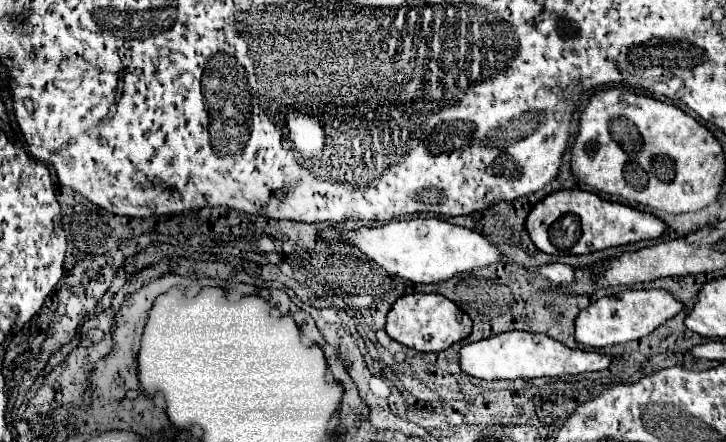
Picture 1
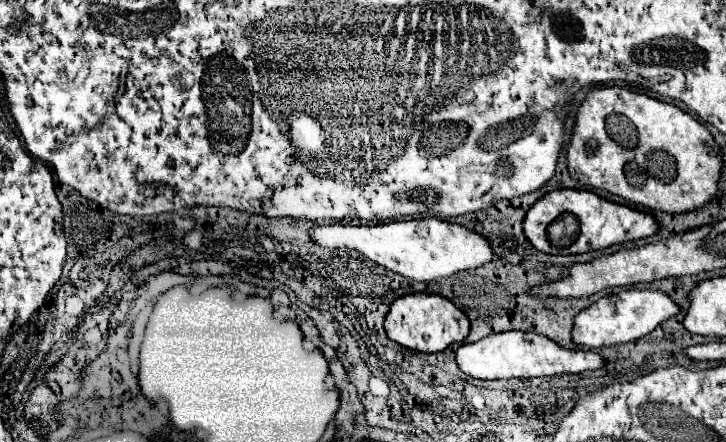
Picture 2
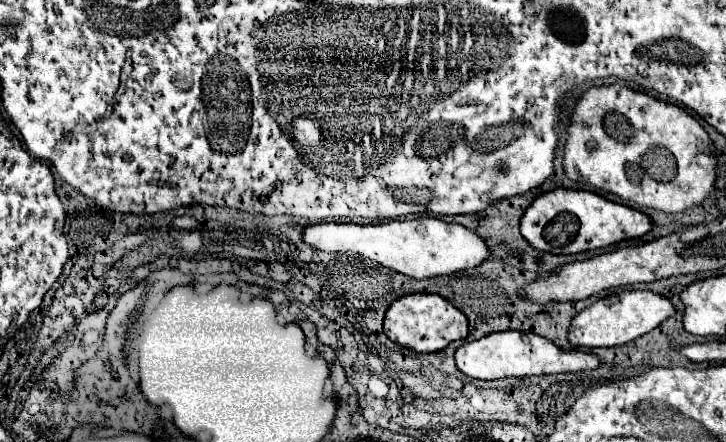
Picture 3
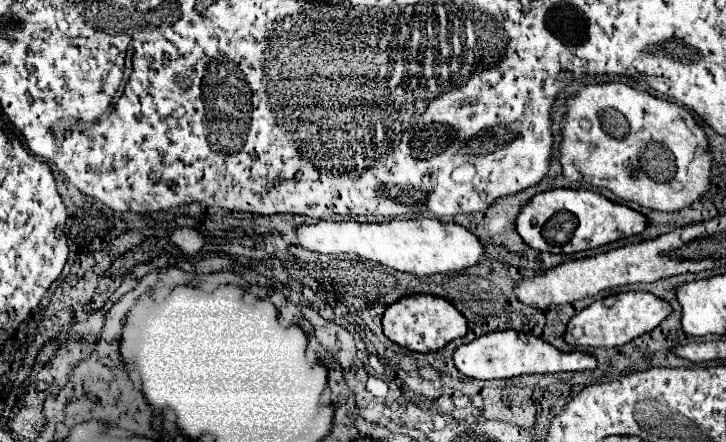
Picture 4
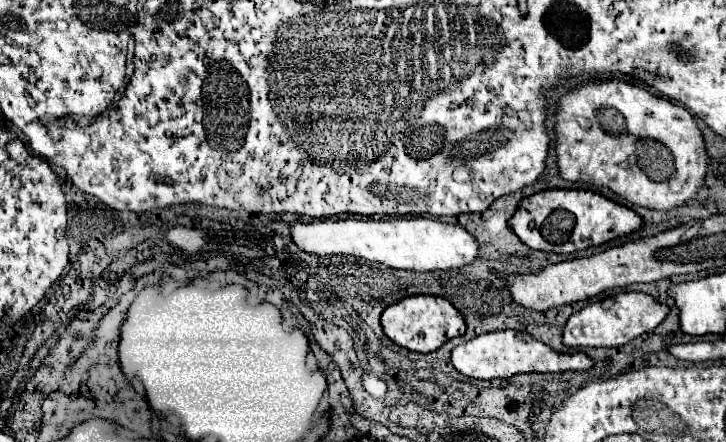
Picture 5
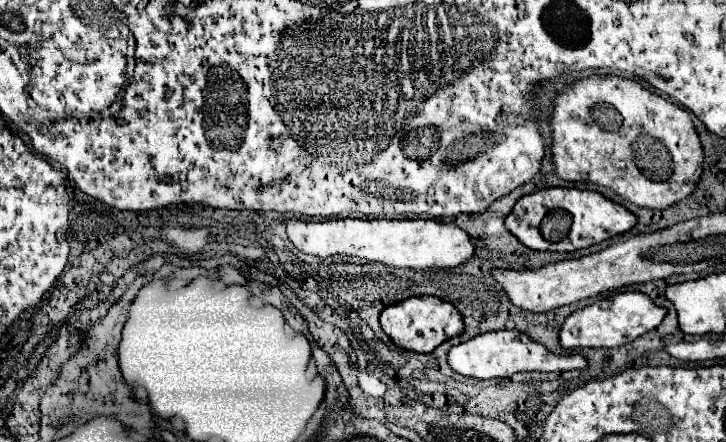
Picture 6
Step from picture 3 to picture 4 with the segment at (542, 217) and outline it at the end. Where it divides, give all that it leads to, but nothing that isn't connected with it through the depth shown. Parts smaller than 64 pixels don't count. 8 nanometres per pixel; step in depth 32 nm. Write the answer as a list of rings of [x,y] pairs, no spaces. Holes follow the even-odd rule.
[[[566,188],[536,194],[516,218],[516,230],[524,238],[524,242],[534,250],[552,254],[574,254],[590,248],[600,248],[620,238],[642,234],[646,228],[648,220],[644,214],[628,206],[610,202],[608,198],[590,190]]]

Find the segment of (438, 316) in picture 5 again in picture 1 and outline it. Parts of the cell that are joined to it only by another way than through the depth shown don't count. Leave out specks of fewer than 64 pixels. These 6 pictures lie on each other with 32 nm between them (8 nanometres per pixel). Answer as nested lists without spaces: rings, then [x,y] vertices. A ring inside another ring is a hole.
[[[408,294],[400,296],[388,312],[386,332],[392,340],[418,352],[442,352],[472,332],[472,320],[466,312],[460,312],[452,300],[440,294]]]

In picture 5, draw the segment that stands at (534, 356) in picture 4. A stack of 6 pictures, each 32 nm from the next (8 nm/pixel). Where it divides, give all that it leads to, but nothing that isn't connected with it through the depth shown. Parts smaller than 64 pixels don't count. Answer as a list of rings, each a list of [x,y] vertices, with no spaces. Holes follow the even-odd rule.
[[[502,330],[502,332],[488,332],[480,334],[474,340],[460,344],[452,350],[452,364],[454,368],[468,376],[478,380],[492,380],[492,378],[510,378],[516,374],[526,372],[566,372],[566,370],[590,370],[594,366],[594,360],[586,356],[584,352],[574,354],[560,354],[548,344],[536,340],[534,336],[528,336],[528,332],[518,330]]]

